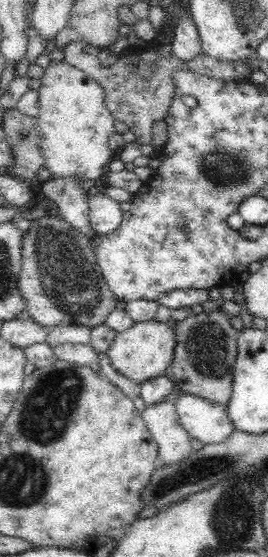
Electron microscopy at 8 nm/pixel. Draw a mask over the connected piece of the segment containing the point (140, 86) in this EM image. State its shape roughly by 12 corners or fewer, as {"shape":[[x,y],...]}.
{"shape":[[86,41],[64,62],[101,86],[107,111],[151,143],[180,69],[219,80],[251,73],[246,60],[157,58],[153,50],[104,66]]}

